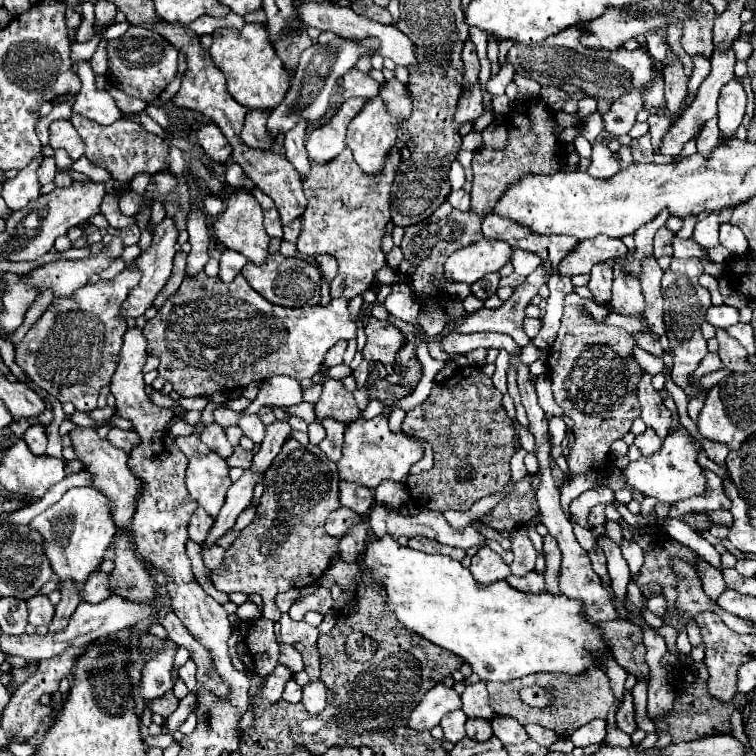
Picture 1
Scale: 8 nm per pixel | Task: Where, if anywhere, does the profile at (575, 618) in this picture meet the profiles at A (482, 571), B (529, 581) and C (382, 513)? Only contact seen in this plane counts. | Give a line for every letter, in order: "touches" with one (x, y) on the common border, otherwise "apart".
A: touches (482, 582)
B: touches (522, 590)
C: touches (386, 534)

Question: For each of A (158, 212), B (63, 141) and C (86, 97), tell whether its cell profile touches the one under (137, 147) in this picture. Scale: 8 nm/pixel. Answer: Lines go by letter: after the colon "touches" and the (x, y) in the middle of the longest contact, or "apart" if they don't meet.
A: apart
B: touches (78, 135)
C: touches (95, 120)

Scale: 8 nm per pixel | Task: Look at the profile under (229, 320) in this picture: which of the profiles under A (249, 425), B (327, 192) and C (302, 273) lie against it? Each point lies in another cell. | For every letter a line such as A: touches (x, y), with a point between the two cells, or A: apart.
A: apart
B: touches (341, 297)
C: touches (273, 302)

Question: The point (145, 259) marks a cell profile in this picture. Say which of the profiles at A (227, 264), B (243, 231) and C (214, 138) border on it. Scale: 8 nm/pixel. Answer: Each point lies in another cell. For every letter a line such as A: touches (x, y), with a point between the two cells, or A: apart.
A: apart
B: apart
C: apart

